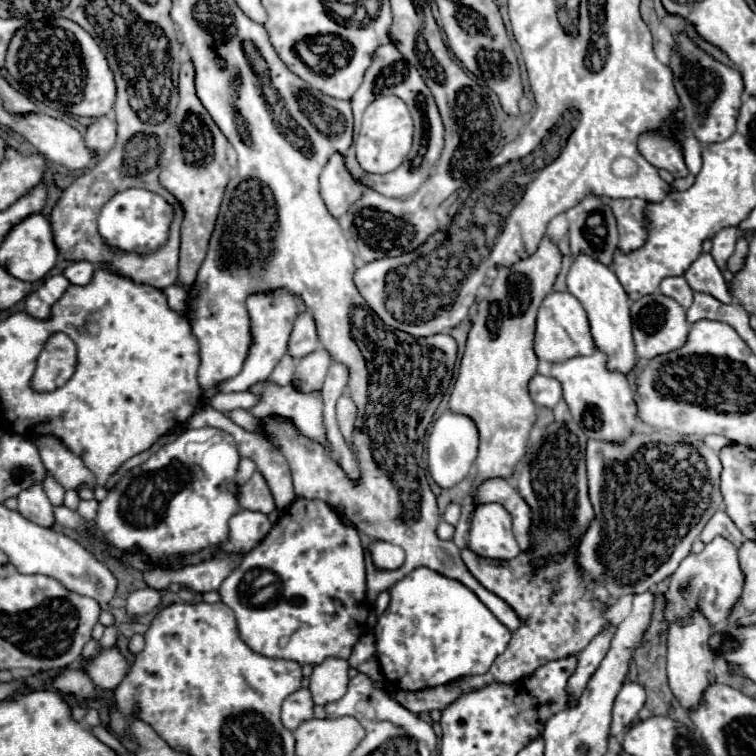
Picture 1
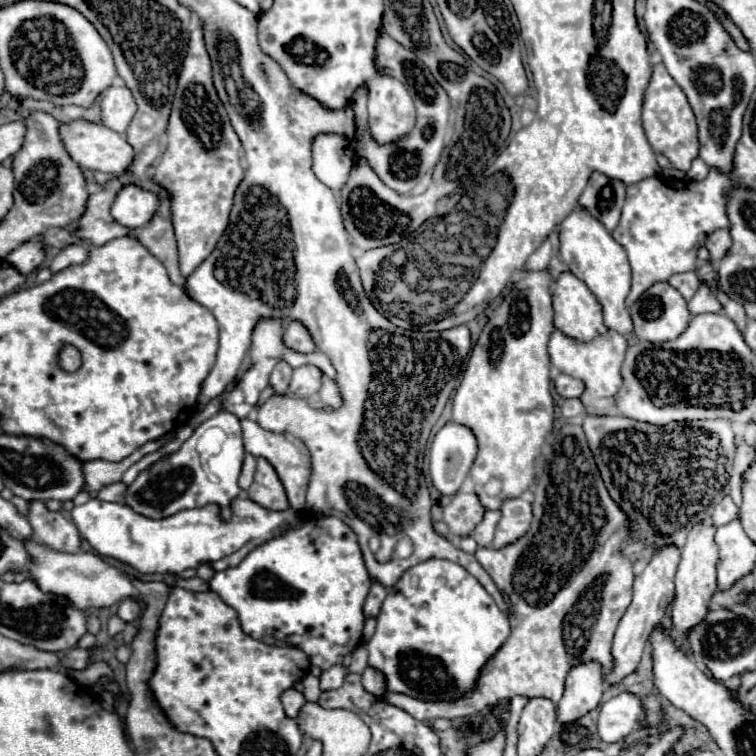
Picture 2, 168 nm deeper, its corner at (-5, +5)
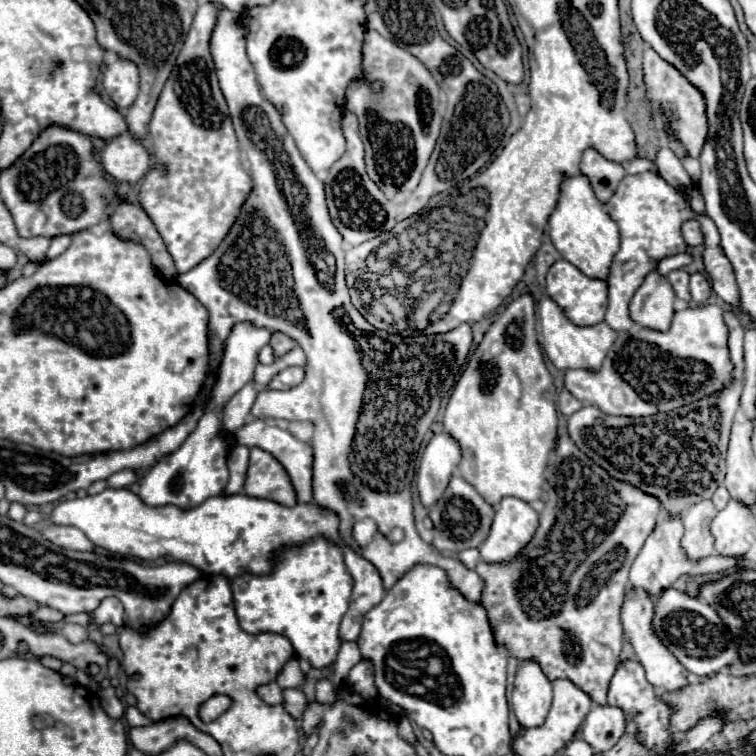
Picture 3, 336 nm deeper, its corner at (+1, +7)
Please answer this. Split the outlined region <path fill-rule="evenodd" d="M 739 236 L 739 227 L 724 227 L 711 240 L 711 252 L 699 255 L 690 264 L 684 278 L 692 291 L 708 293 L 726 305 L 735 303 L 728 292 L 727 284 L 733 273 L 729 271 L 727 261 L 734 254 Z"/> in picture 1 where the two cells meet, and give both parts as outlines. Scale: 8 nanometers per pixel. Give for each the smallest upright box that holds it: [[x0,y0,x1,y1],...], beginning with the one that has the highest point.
[[710,227,739,281],[684,252,735,305]]

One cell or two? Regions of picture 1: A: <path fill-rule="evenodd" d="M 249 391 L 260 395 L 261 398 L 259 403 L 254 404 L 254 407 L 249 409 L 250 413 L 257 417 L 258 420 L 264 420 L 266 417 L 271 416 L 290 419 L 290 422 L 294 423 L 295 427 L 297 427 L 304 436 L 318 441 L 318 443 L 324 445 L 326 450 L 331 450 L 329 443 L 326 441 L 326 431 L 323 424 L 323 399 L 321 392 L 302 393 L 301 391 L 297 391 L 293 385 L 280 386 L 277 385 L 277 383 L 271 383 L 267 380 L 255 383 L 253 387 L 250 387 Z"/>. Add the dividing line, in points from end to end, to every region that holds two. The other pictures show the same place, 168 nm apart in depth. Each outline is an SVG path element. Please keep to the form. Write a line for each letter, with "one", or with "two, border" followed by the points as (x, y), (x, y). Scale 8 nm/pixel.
A: one

